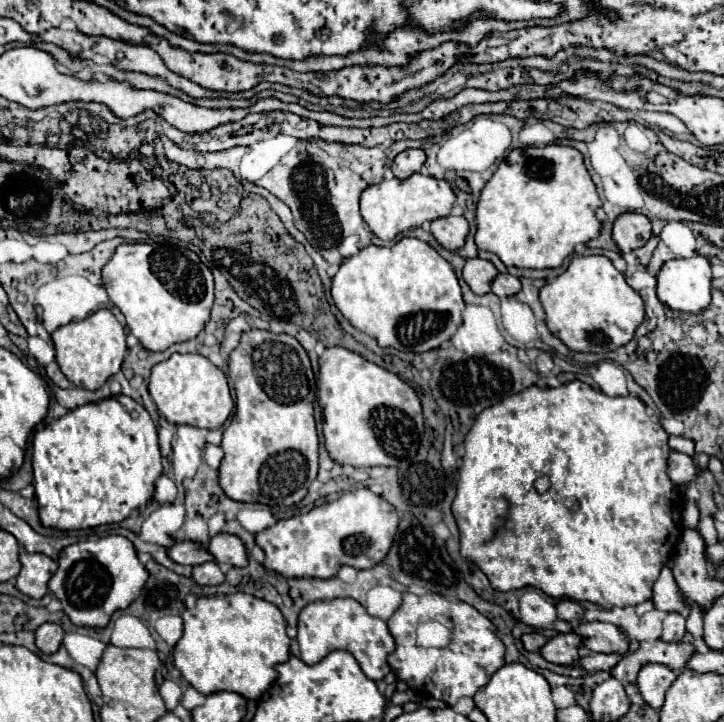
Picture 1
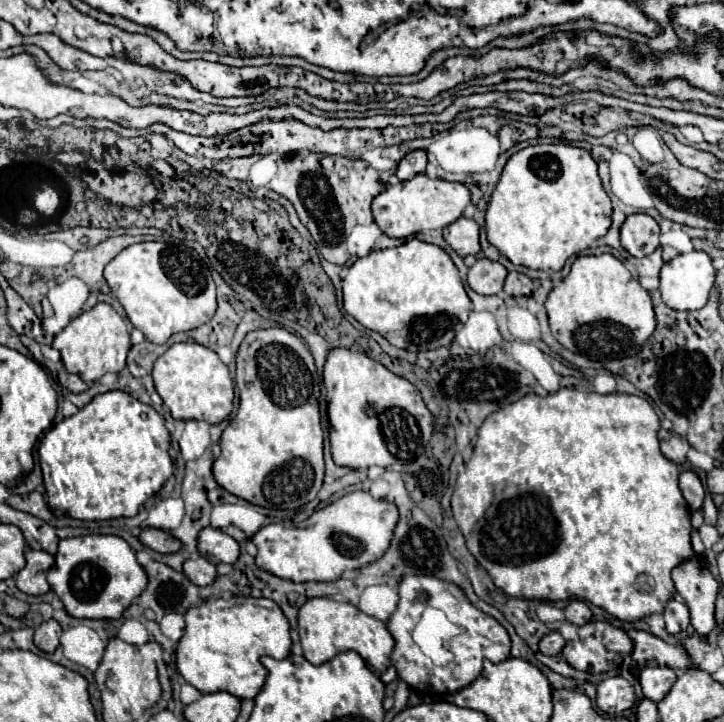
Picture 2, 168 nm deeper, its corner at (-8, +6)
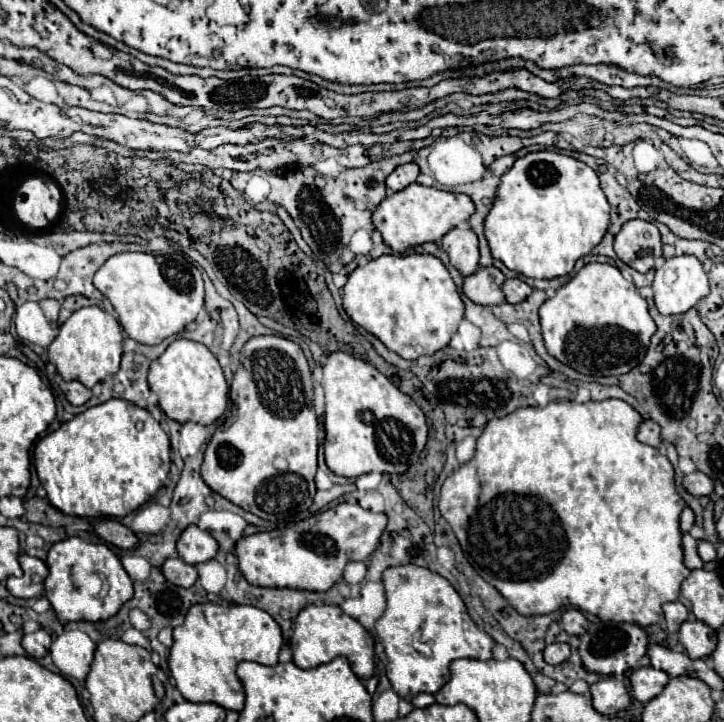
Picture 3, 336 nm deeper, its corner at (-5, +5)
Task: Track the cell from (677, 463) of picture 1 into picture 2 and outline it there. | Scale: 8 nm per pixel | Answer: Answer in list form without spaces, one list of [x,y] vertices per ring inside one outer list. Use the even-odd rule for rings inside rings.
[[[660,429],[660,431],[658,431],[658,441],[660,441],[662,453],[664,453],[670,461],[674,461],[674,463],[678,463],[678,465],[682,465],[682,463],[686,461],[686,453],[688,453],[690,445],[688,445],[684,439],[680,439],[678,435],[672,435],[672,433],[666,431],[666,429]]]

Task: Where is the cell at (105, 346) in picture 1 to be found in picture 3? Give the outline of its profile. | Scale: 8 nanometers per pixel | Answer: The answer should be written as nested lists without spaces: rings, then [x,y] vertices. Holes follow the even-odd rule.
[[[99,306],[79,308],[71,314],[71,318],[61,324],[59,336],[47,348],[49,360],[55,364],[57,372],[63,380],[79,380],[83,386],[91,388],[103,378],[115,374],[119,370],[121,354],[123,354],[123,330],[113,314],[105,312]]]

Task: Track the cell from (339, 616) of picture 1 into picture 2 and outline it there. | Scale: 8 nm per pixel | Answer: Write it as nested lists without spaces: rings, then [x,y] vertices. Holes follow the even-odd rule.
[[[316,597],[306,601],[298,611],[298,633],[304,657],[312,665],[322,665],[344,651],[356,651],[368,669],[376,675],[382,675],[390,665],[390,653],[394,639],[386,625],[374,617],[368,617],[352,603],[338,603],[328,597]]]

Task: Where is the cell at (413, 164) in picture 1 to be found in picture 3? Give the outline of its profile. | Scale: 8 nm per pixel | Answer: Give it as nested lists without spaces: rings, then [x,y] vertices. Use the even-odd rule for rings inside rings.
[[[415,162],[401,164],[387,176],[387,188],[391,188],[393,192],[399,192],[405,186],[413,184],[417,180],[417,174],[419,174],[419,166]]]

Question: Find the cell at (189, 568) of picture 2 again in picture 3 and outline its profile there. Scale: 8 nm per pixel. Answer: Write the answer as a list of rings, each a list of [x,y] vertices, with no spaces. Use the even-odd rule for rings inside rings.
[[[175,556],[175,558],[169,558],[165,564],[163,564],[163,574],[165,578],[169,578],[169,582],[173,582],[175,586],[183,586],[183,588],[191,588],[197,580],[197,568],[187,564],[183,558]]]

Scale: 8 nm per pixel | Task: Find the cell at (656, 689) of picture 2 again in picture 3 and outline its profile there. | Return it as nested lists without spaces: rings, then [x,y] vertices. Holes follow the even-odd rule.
[[[645,666],[645,668],[635,670],[629,680],[631,680],[633,698],[639,702],[649,702],[657,694],[661,694],[661,690],[669,682],[669,676],[663,670],[655,670],[651,666]]]

